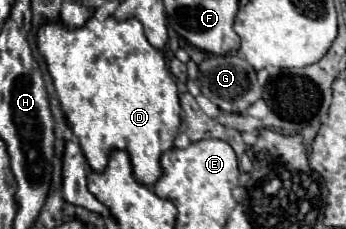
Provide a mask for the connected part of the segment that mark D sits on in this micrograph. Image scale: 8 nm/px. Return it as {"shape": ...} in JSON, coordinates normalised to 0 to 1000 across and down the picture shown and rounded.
{"shape":[[[260,70],[243,114],[202,122],[179,87],[139,87],[127,122],[110,122],[104,183],[156,349],[191,524],[208,585],[225,603],[260,734],[295,751],[306,734],[312,672],[329,646],[364,655],[382,699],[387,777],[416,812],[439,812],[468,760],[462,681],[497,646],[497,611],[514,576],[520,445],[503,332],[486,306],[468,236],[422,175],[410,105],[393,79],[335,87],[329,70],[312,70],[306,87],[283,87],[277,70]]]}

